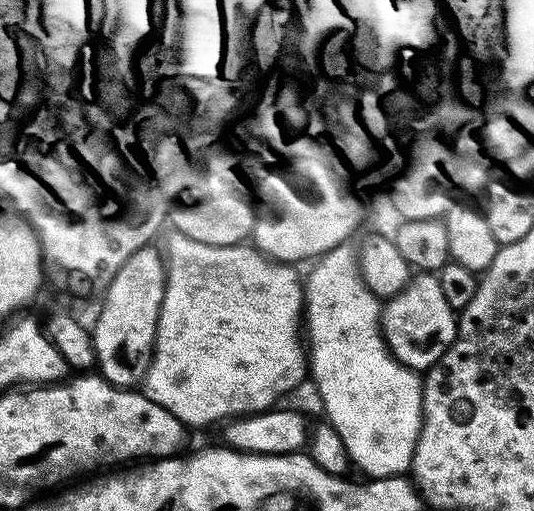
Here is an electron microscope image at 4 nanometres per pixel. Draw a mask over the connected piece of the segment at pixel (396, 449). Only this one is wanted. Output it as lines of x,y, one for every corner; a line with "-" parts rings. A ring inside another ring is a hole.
339,249
328,251
315,263
303,283
306,307
306,332
312,336
312,358
310,374
316,377
320,398
324,401
327,421
336,431
345,446
345,452
356,454
357,467
365,470
369,479
394,478
411,471
420,425
416,423
416,410
422,406
422,378
417,371
410,370
392,356
382,333
382,302
364,283
359,269
347,270
340,263

